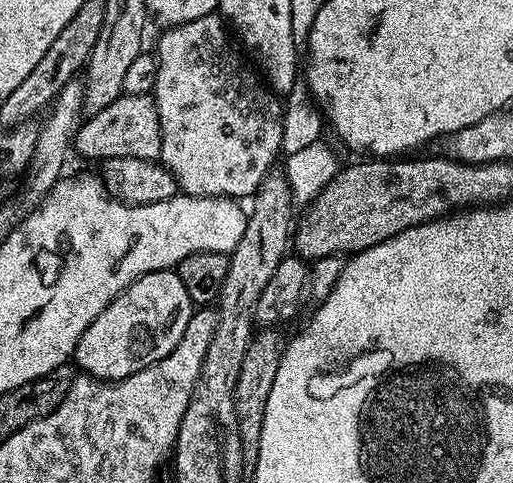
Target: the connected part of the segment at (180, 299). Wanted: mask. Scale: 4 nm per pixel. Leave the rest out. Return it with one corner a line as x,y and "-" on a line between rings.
170,269
153,271
134,281
123,293
118,293
109,303
109,307
105,307
105,311
101,311
101,315
97,315
93,323
89,323
85,335
81,335
75,348
74,364
84,374
98,377
100,381
125,379
157,363
157,359
165,359
165,355
169,355
169,351
177,347
181,335
185,335
185,327
189,327
192,312
193,306
189,299
189,291
185,291
185,283
181,283
178,275

